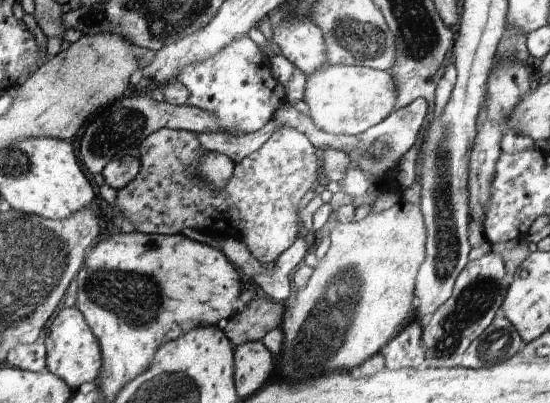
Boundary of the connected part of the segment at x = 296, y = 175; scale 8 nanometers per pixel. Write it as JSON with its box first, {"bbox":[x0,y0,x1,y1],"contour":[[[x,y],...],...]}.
{"bbox":[114,127,318,265],"contour":[[[282,127],[254,153],[246,155],[238,165],[234,165],[232,177],[224,187],[216,187],[214,183],[207,183],[200,176],[200,159],[204,157],[205,150],[199,143],[199,135],[184,129],[163,128],[152,134],[138,148],[141,169],[126,187],[117,190],[114,204],[122,216],[134,225],[136,232],[174,235],[182,234],[182,231],[190,228],[207,232],[213,237],[232,237],[244,243],[251,257],[258,259],[261,265],[268,265],[276,261],[297,240],[298,205],[314,185],[318,171],[314,146],[304,132],[296,131],[296,128]]]}

